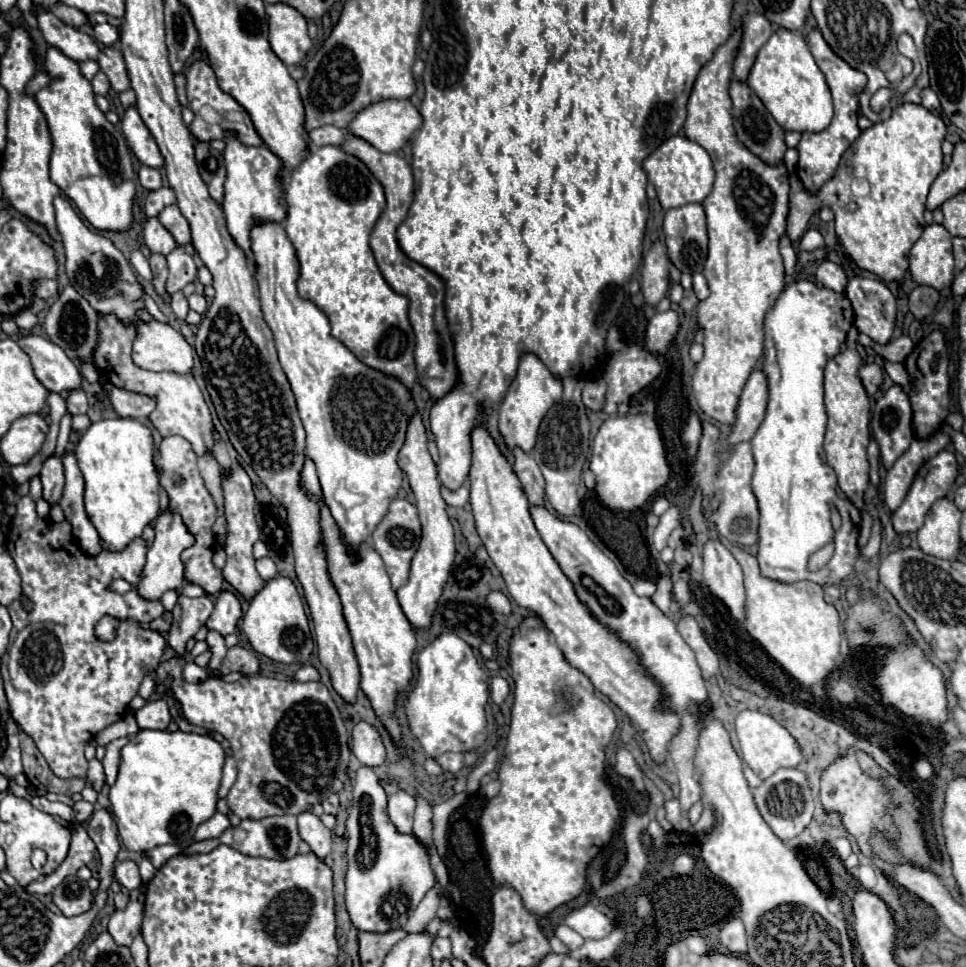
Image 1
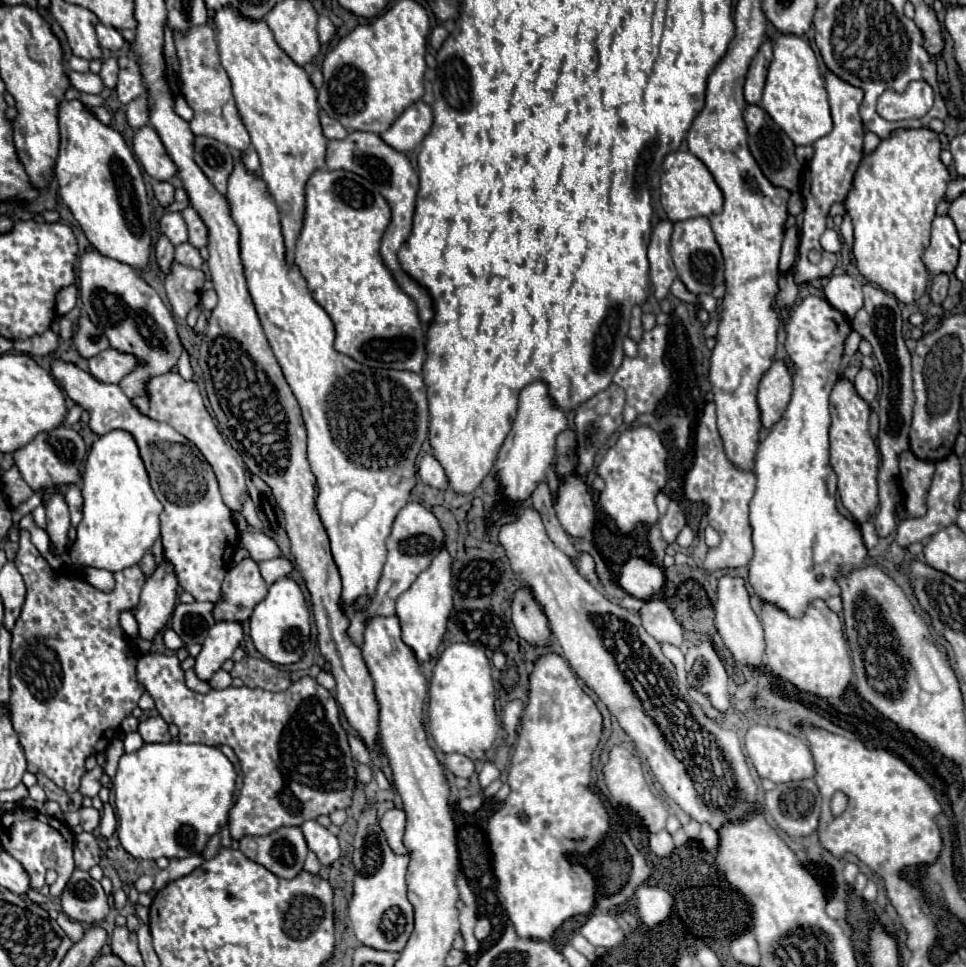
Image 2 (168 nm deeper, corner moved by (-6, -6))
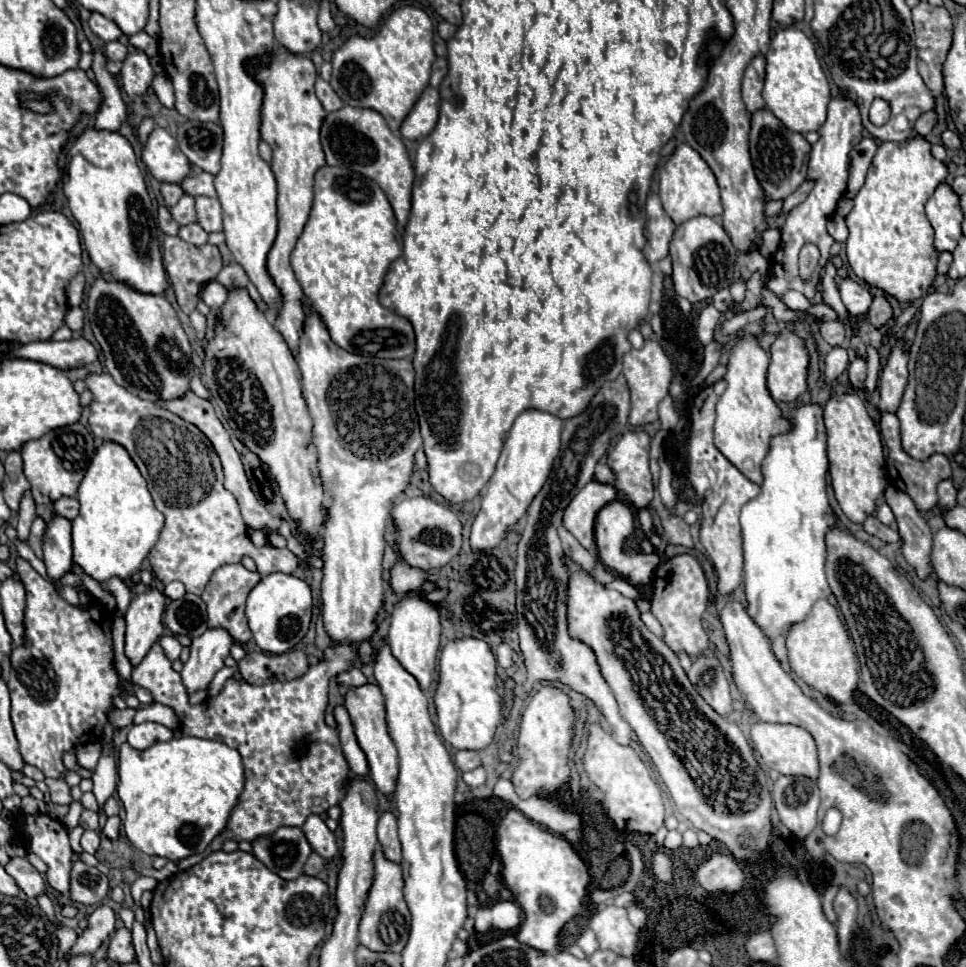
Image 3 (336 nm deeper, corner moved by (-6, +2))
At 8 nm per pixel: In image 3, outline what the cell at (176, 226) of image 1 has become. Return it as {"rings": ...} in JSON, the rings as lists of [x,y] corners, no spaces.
{"rings":[[[200,195],[196,199],[196,211],[198,211],[198,223],[204,227],[204,231],[222,231],[222,209],[220,201],[214,197]]]}

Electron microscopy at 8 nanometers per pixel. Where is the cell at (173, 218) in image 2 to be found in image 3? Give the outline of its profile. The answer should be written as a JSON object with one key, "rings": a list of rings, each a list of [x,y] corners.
{"rings":[[[184,195],[178,205],[170,207],[170,213],[172,217],[180,223],[180,225],[188,225],[188,223],[194,223],[196,221],[196,207],[194,207],[196,199],[192,195]]]}

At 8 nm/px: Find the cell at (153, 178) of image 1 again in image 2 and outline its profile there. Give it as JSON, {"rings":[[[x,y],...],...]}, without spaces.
{"rings":[[[158,181],[152,185],[152,189],[154,189],[154,195],[160,201],[160,205],[170,203],[170,199],[174,197],[174,187],[168,181]]]}

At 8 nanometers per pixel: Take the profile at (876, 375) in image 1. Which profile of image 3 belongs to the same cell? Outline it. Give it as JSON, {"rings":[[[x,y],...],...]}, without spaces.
{"rings":[[[862,357],[854,359],[848,365],[848,379],[854,389],[864,389],[864,379],[866,379],[866,361]]]}

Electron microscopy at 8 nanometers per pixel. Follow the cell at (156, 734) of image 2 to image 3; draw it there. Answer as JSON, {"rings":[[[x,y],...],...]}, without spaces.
{"rings":[[[140,723],[140,725],[132,725],[132,729],[128,733],[128,743],[132,749],[144,751],[154,743],[170,741],[172,737],[174,737],[174,733],[160,723]]]}

